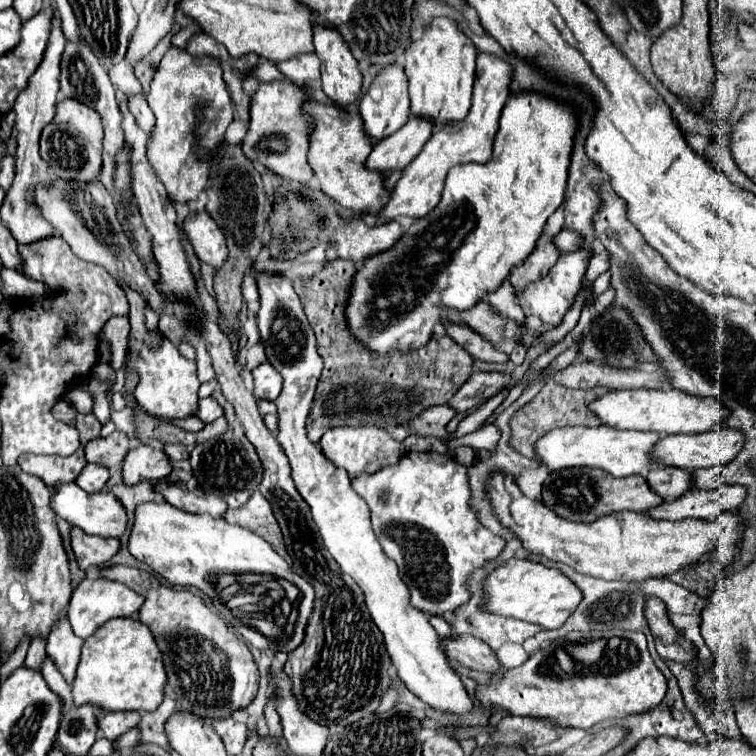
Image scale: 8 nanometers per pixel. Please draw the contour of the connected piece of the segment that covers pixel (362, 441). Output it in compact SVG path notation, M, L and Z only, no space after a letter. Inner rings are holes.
M349 426L331 428L323 434L323 438L319 440L319 446L329 462L333 462L337 468L347 470L351 480L357 478L359 474L371 474L371 472L377 472L385 466L393 466L405 454L405 446L401 442L393 440L387 430L377 430L373 426L367 426L367 428L349 428Z

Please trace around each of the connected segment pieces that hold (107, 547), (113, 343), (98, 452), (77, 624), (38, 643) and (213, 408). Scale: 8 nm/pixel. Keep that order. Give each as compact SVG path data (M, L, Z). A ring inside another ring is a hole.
M73 526L71 528L71 548L75 552L79 568L87 570L89 566L101 566L109 562L119 550L119 540L89 536L81 528Z
M113 316L105 326L103 326L103 338L109 342L109 354L111 354L111 368L119 370L124 365L127 355L128 338L131 326L129 317Z
M115 430L109 438L95 438L85 446L85 458L87 462L101 464L108 468L110 477L118 476L122 472L122 462L131 448L131 442L127 436L119 430Z
M85 578L73 592L71 604L67 608L67 620L73 628L73 632L85 640L91 634L95 634L97 628L103 626L111 618L135 618L137 610L141 608L141 602L143 602L141 594L133 592L125 584L109 582L103 578Z
M37 638L37 640L31 642L31 646L27 650L25 664L29 664L29 668L33 668L35 672L41 672L43 658L45 658L45 640L43 638Z
M203 398L203 400L199 400L199 408L197 408L195 416L197 416L201 422L211 424L211 422L217 420L221 414L223 414L223 410L217 406L217 402L213 402L213 398Z

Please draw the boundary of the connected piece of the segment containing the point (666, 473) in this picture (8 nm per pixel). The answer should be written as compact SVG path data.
M653 468L647 476L649 488L663 500L675 500L691 490L691 474L681 468Z

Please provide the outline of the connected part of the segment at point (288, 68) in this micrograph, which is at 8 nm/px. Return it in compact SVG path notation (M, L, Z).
M297 54L279 62L277 68L295 84L313 84L319 80L319 58L315 54Z

